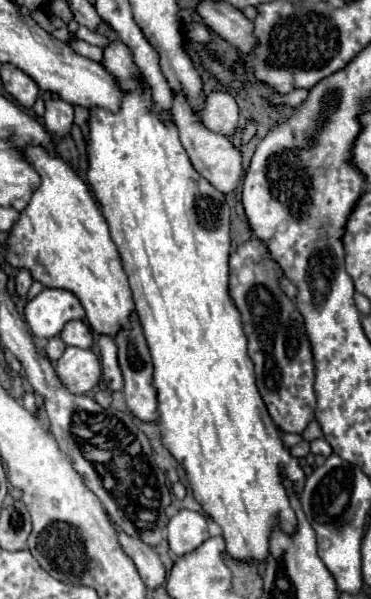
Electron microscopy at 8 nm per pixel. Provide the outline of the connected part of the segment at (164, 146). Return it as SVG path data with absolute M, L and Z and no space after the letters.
M102 20L96 28L98 34L102 34L104 38L108 38L108 44L104 46L104 58L102 58L102 66L114 76L116 86L122 92L122 104L120 104L120 112L112 114L104 108L92 108L90 110L90 118L88 118L88 144L86 144L86 154L88 154L88 182L94 190L96 200L100 202L102 214L110 226L110 236L114 240L114 244L118 246L122 264L124 264L124 272L128 276L130 282L130 290L136 302L136 314L140 318L150 354L152 354L152 362L154 362L154 386L158 390L158 412L160 412L160 420L158 424L164 428L164 446L170 450L170 454L186 468L186 476L188 482L194 490L194 498L202 504L202 508L210 514L210 518L222 526L224 530L224 538L226 538L226 548L228 554L232 558L256 558L260 562L260 572L264 572L264 552L268 552L268 528L272 528L272 524L276 524L276 520L280 520L280 524L284 524L284 532L292 532L292 528L296 526L296 514L290 506L286 488L282 484L282 476L280 470L286 472L286 478L290 478L296 484L296 490L302 490L304 484L304 472L298 464L298 460L290 454L290 450L282 444L280 434L276 424L272 422L260 394L256 388L256 380L254 380L254 364L246 352L246 334L242 330L242 322L240 322L240 312L234 306L230 294L228 294L228 254L230 254L230 208L226 204L226 198L220 196L220 192L216 192L216 188L212 188L212 184L208 184L208 180L204 180L190 164L190 158L184 150L184 146L180 144L178 138L178 128L172 120L172 110L164 110L164 112L156 112L154 110L154 102L152 102L152 90L150 84L142 82L142 72L136 66L134 58L132 58L132 50L128 48L128 44L124 44L120 40L120 36L112 30L112 26Z

